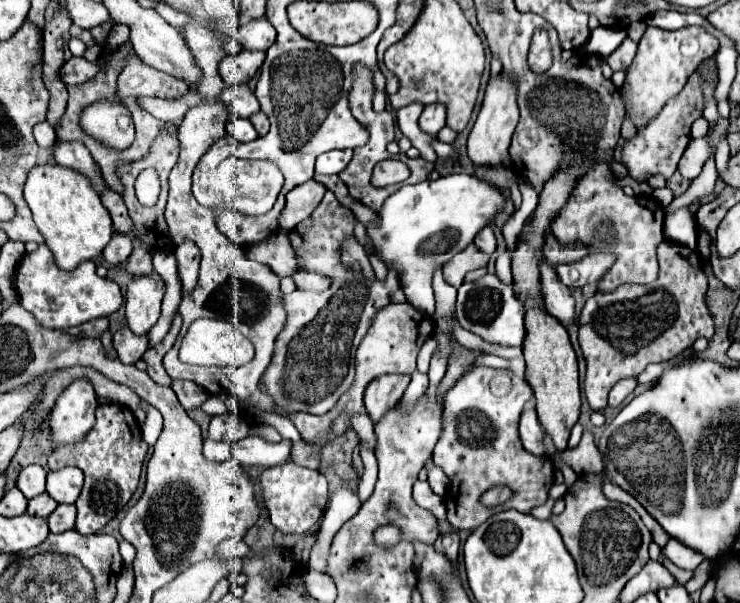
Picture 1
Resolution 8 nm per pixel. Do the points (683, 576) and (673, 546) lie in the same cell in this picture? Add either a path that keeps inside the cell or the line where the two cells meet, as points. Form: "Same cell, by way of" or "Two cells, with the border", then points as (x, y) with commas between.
Two cells, with the border (662, 559), (670, 560), (672, 564), (675, 564), (675, 566), (678, 566), (679, 568), (688, 571), (694, 571)

